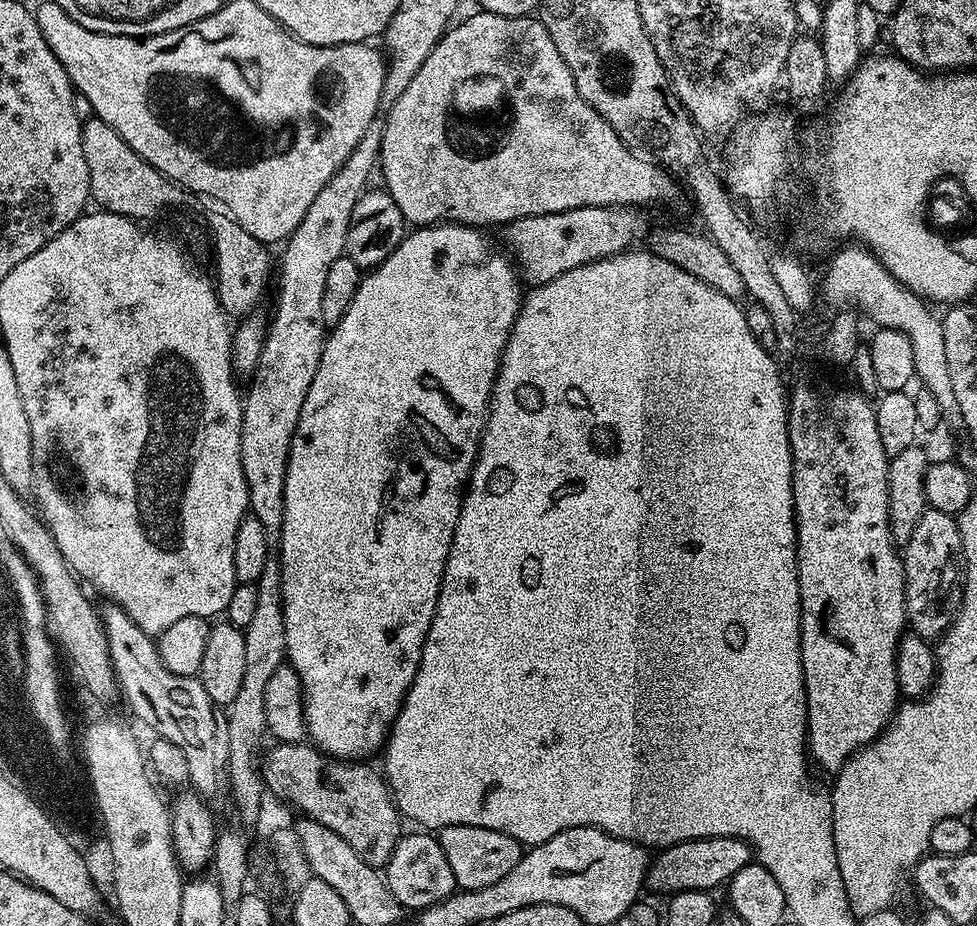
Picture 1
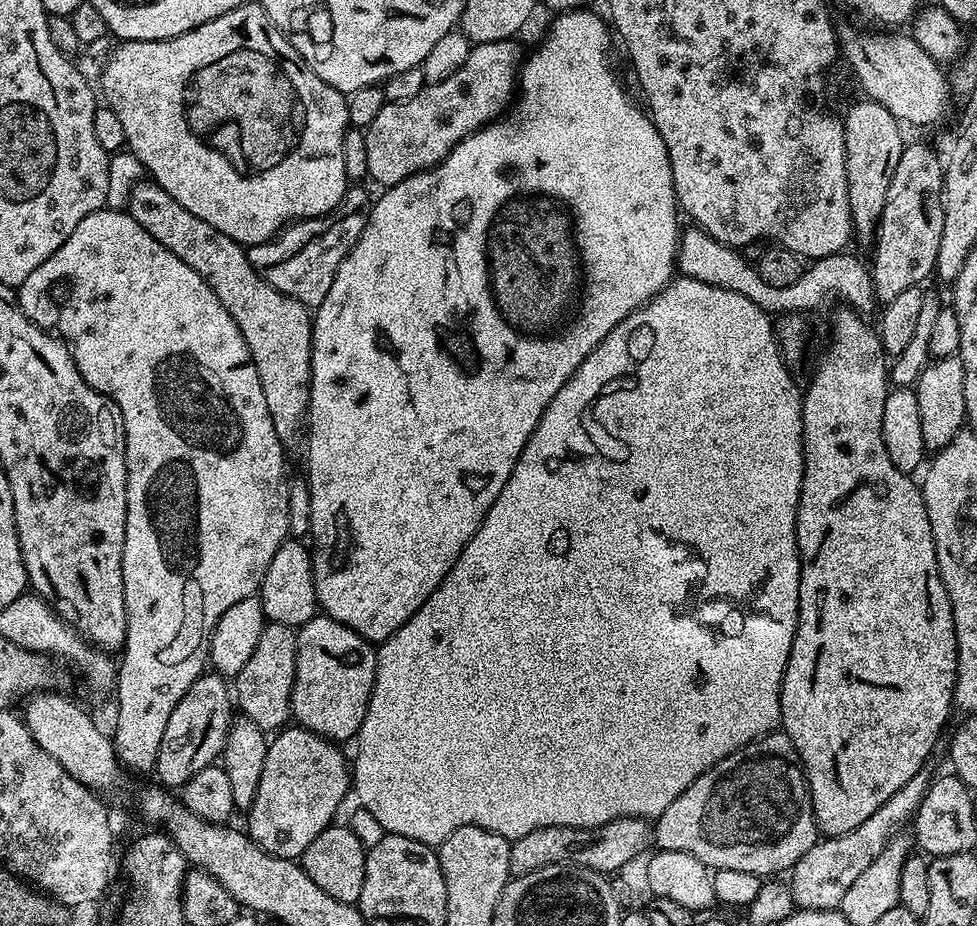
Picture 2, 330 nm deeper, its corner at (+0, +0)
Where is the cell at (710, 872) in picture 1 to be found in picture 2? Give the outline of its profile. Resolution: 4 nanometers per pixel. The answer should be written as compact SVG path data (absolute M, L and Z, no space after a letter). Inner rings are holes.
M840 306L832 320L830 316L830 339L802 392L804 473L796 511L796 545L800 551L800 617L780 687L780 722L784 735L794 742L794 750L798 750L804 764L816 826L825 837L841 836L854 830L854 826L862 826L862 822L866 822L874 810L894 798L894 794L898 794L898 790L902 790L902 786L906 786L914 774L921 772L928 755L935 750L944 732L948 715L954 712L952 695L956 685L956 631L950 598L938 570L936 547L921 485L917 481L915 484L909 473L898 470L898 466L890 462L890 454L886 454L886 442L882 438L882 410L886 410L886 398L890 391L890 360L880 341L879 331L864 320L867 319L861 313L848 306Z

